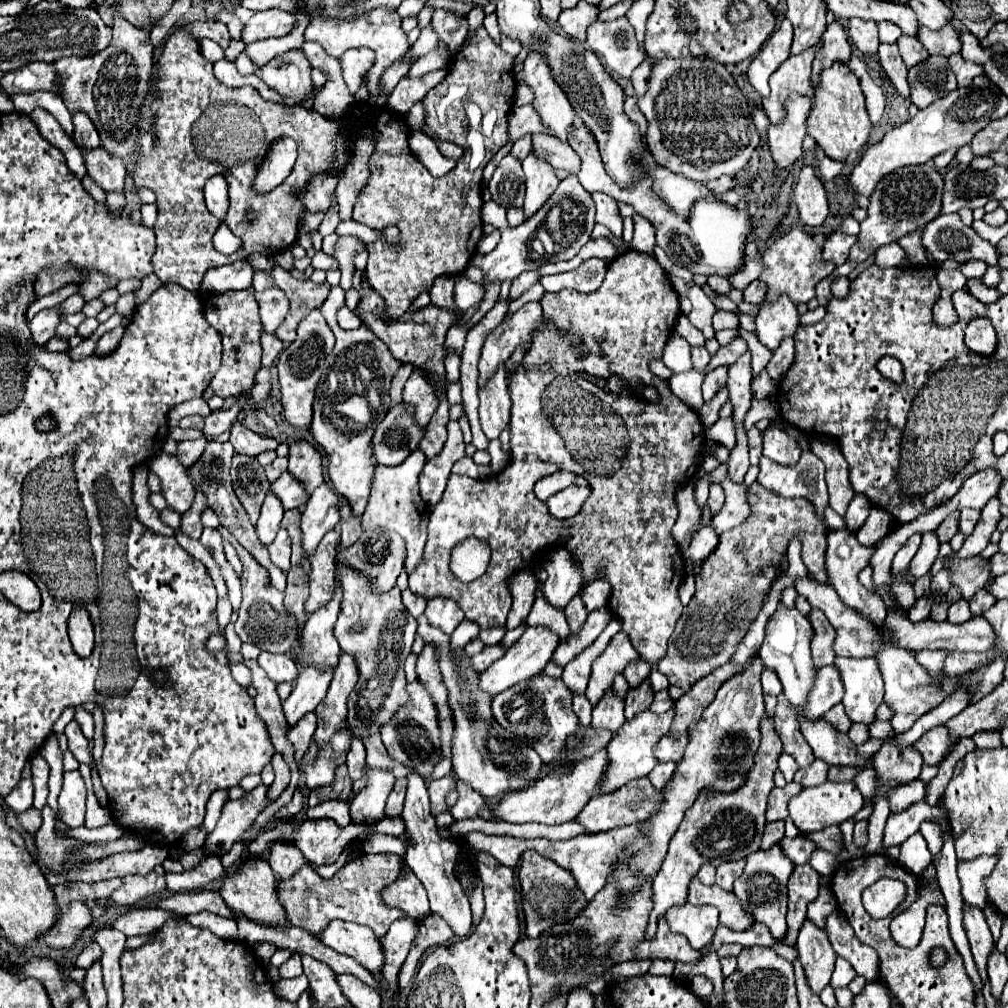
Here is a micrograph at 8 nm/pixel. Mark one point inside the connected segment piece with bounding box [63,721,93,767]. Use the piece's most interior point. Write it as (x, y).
(78, 744)

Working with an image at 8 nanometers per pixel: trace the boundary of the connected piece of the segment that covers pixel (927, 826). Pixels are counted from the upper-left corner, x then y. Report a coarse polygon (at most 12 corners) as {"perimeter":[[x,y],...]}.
{"perimeter":[[931,821],[921,823],[929,853],[933,857],[931,867],[937,865],[941,851],[939,827]]}

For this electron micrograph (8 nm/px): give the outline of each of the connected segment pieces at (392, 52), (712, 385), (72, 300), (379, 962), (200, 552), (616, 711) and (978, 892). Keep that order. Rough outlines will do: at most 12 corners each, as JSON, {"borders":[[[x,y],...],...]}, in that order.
{"borders":[[[397,9],[337,19],[321,11],[305,39],[337,58],[375,51],[365,75],[369,105],[385,107],[379,77],[409,49]],[[727,367],[707,373],[703,381],[703,401],[727,383]],[[75,293],[63,301],[63,315],[83,309],[83,295]],[[331,921],[319,935],[371,973],[383,969],[383,947],[369,927]],[[175,535],[193,559],[207,567],[219,599],[227,595],[219,565],[199,541]],[[613,687],[593,707],[593,725],[617,729],[625,723],[623,703]],[[993,855],[957,863],[961,893],[969,905],[987,903],[983,885]]]}

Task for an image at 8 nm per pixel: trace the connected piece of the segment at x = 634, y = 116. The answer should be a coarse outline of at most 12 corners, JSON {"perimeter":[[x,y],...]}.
{"perimeter":[[637,97],[625,99],[625,115],[645,135],[647,121],[637,107]]}

